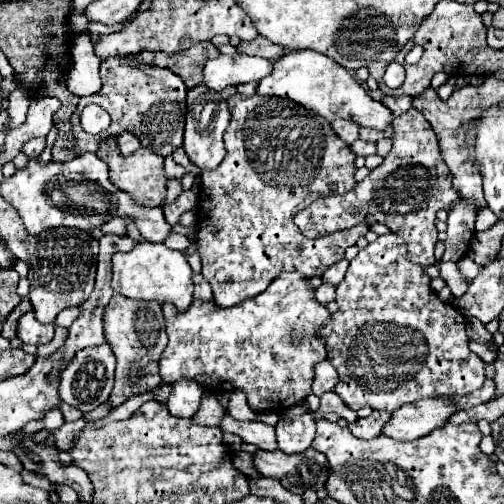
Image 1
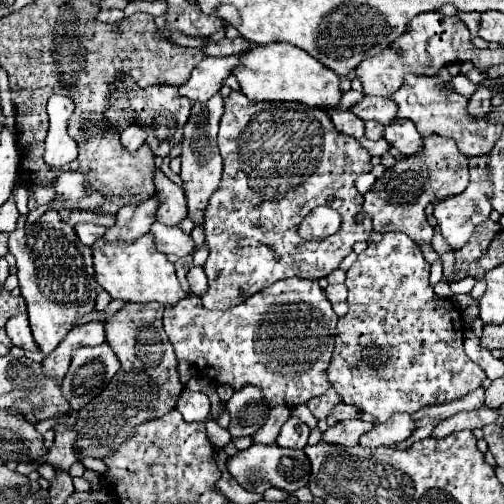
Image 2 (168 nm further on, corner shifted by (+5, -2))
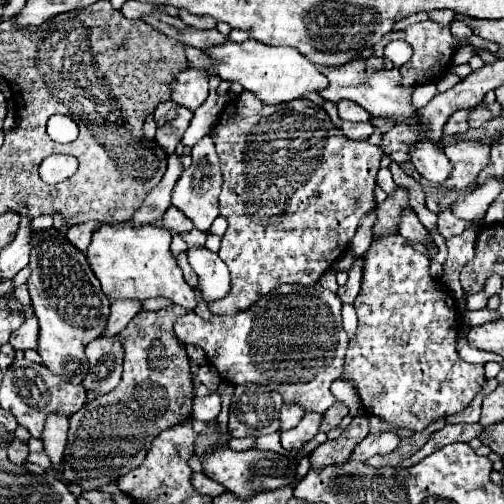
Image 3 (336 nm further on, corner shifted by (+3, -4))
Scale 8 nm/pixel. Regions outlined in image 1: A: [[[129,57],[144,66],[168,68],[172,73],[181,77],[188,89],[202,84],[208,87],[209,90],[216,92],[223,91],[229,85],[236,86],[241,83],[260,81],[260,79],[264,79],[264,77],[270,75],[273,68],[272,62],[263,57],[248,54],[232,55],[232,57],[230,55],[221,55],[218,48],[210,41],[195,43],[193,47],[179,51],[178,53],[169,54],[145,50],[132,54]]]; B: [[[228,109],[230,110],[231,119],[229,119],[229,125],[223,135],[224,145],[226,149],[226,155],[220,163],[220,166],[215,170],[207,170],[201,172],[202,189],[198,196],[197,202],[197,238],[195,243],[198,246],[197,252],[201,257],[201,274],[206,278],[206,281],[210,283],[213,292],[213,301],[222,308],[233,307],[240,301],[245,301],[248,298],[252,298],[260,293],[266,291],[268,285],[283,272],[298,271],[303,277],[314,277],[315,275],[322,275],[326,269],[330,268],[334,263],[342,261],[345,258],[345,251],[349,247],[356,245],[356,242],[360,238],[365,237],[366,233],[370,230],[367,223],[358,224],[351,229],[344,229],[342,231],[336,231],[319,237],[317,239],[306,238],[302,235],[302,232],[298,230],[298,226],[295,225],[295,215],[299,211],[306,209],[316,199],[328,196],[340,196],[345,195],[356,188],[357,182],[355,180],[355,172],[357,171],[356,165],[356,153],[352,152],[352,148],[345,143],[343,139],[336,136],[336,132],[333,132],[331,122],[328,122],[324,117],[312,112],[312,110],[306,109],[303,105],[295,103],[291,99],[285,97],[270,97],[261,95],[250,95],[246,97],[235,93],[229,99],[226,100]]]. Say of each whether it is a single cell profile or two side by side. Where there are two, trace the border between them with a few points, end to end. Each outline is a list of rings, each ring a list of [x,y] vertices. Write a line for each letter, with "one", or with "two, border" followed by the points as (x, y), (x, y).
A: two, border (219, 54), (208, 58), (203, 63), (201, 83)
B: one

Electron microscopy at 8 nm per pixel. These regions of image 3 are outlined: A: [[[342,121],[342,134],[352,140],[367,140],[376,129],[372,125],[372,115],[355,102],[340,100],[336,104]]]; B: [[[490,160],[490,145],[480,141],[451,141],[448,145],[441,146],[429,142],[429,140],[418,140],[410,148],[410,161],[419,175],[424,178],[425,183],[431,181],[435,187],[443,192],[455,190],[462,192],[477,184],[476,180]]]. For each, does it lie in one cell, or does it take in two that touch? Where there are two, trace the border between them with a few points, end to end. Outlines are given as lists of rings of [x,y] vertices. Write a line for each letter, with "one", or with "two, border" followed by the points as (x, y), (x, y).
A: two, border (343, 121), (369, 120), (371, 122)
B: two, border (443, 147), (443, 152), (451, 164), (451, 174), (439, 187)

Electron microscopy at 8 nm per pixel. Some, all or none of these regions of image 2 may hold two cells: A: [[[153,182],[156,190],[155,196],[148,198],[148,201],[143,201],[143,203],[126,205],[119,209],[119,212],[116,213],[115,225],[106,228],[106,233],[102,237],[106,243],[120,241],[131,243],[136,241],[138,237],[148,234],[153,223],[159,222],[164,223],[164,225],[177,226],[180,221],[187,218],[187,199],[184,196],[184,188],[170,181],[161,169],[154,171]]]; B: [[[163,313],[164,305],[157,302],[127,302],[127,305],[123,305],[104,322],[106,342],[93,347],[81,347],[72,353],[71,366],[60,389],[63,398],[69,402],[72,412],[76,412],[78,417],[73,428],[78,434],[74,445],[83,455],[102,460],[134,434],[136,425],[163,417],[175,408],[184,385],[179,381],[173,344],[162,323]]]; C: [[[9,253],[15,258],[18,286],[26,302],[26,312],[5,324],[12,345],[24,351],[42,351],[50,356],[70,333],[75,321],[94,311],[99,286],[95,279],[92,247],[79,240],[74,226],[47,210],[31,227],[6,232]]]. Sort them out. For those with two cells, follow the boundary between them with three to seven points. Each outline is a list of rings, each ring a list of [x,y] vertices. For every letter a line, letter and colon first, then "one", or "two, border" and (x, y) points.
A: two, border (156, 193), (156, 207), (156, 221)
B: two, border (106, 342), (114, 353), (119, 367), (110, 381), (94, 399), (90, 400), (76, 412)
C: two, border (26, 312), (31, 336), (40, 349)

